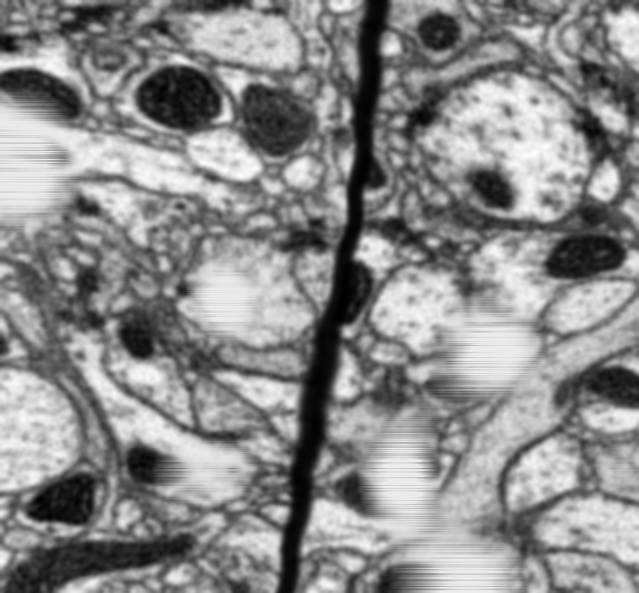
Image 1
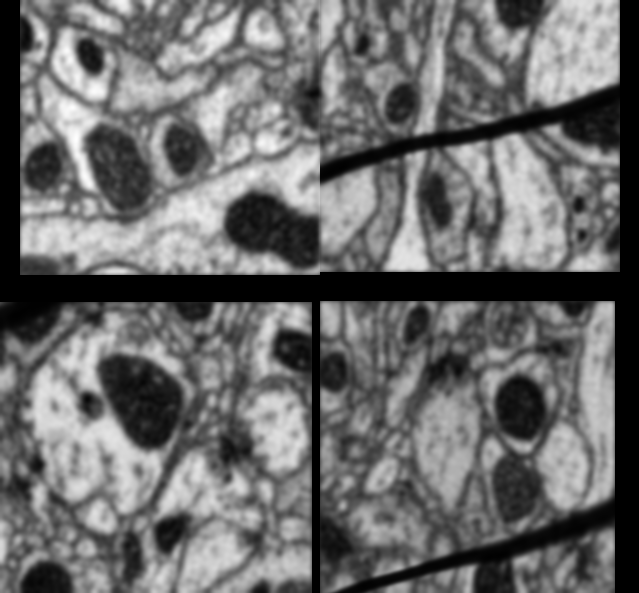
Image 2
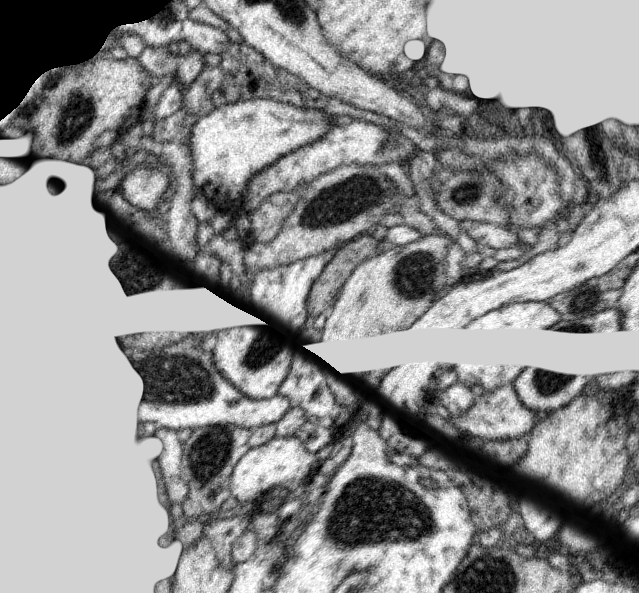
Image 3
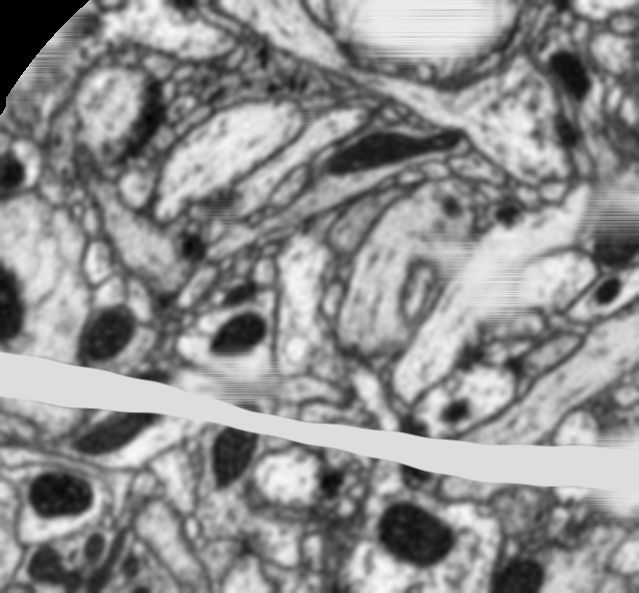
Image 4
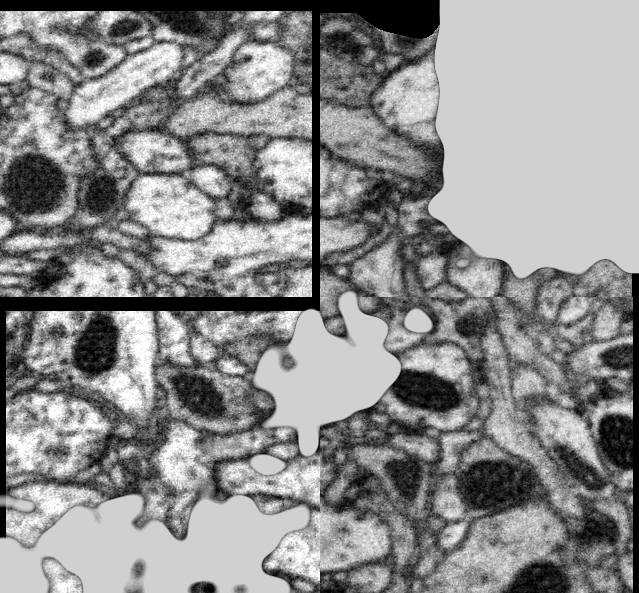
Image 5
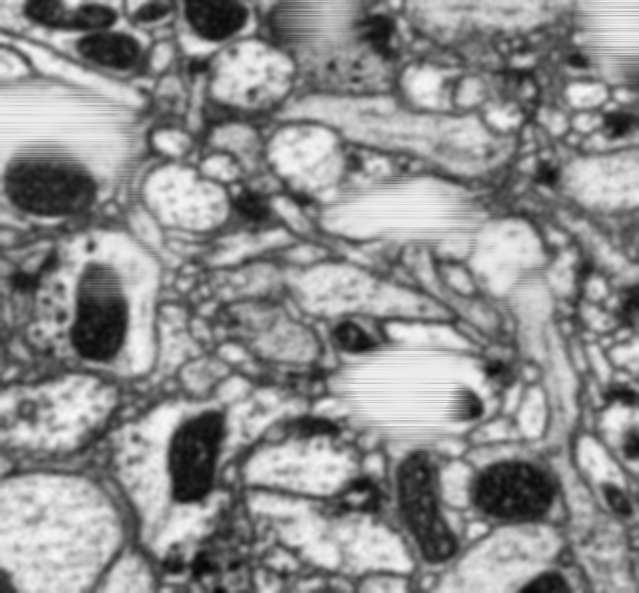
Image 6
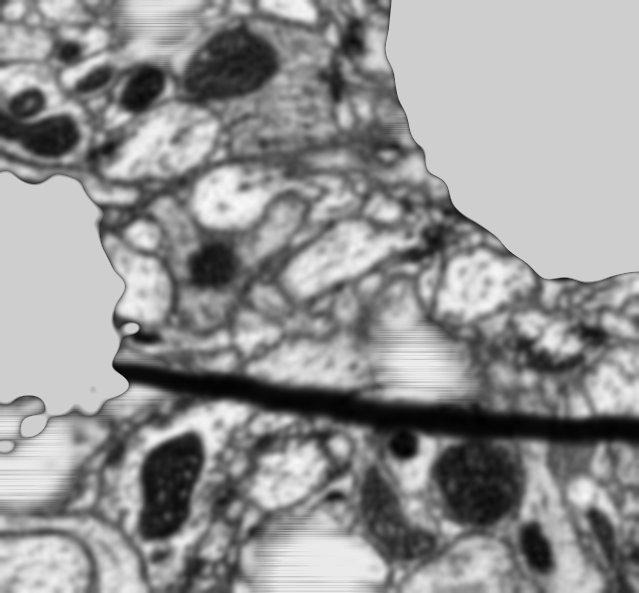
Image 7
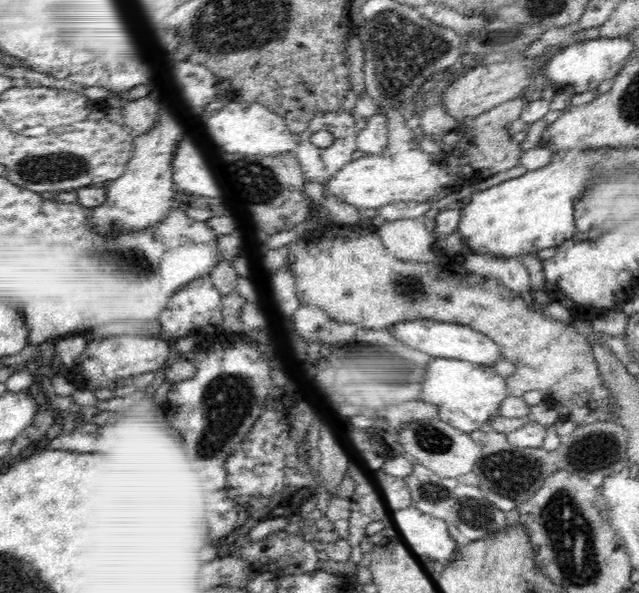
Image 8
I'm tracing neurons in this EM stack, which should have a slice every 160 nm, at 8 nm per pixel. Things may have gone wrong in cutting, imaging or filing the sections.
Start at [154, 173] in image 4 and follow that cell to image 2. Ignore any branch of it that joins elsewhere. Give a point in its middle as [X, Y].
[260, 30]

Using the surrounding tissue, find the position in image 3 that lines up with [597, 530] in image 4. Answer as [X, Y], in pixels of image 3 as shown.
[558, 566]

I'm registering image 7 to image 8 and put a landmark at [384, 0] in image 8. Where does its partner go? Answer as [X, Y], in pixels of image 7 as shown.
[374, 58]

